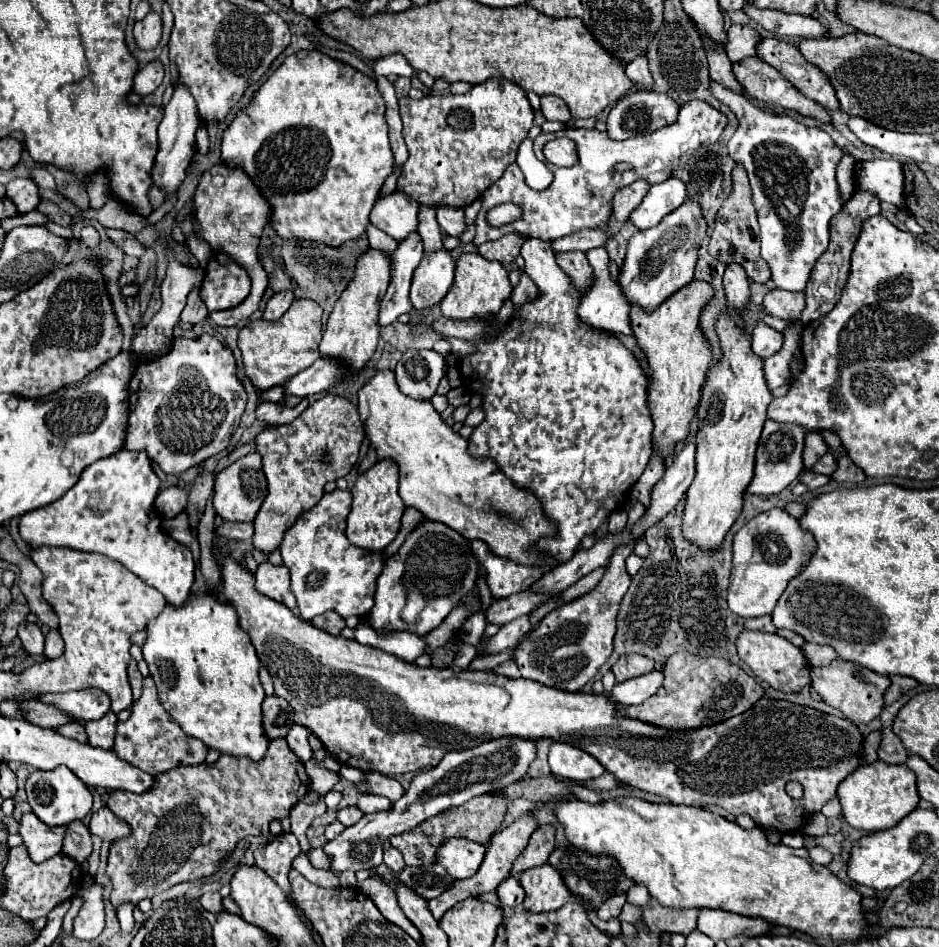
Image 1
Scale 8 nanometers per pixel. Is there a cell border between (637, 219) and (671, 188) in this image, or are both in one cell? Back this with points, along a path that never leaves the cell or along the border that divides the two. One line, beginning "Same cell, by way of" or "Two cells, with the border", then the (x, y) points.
Same cell, by way of (651, 211)

